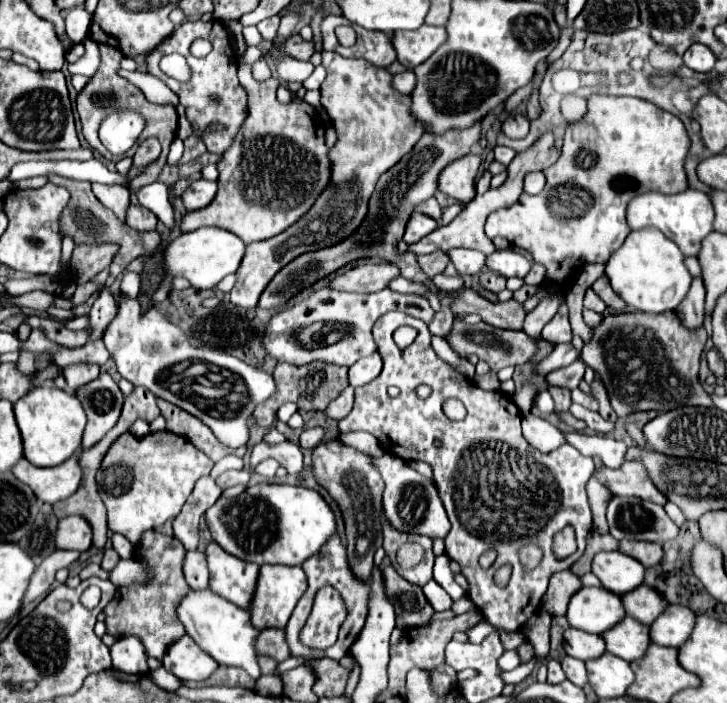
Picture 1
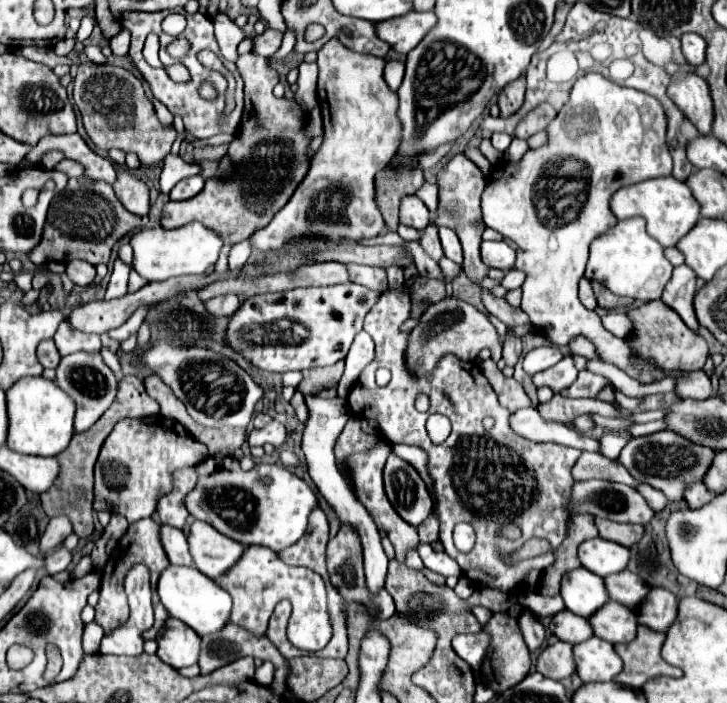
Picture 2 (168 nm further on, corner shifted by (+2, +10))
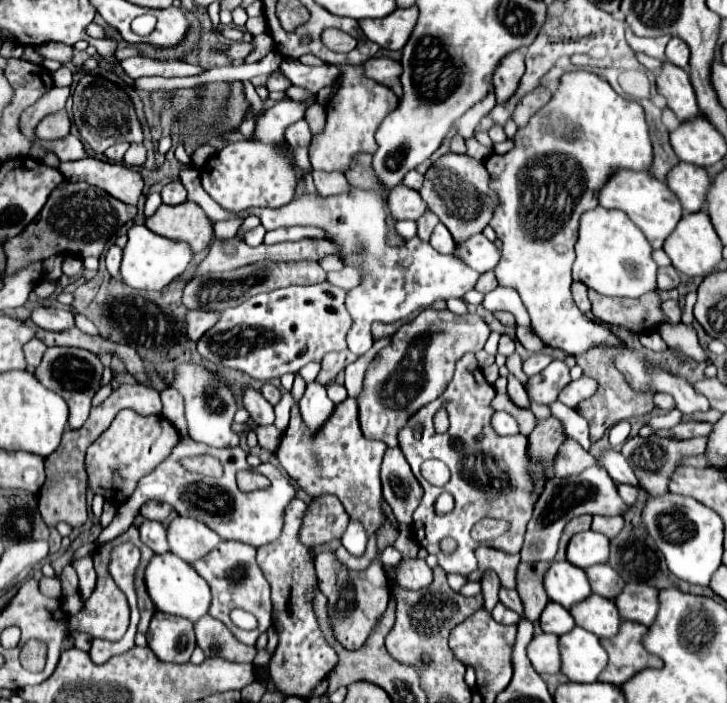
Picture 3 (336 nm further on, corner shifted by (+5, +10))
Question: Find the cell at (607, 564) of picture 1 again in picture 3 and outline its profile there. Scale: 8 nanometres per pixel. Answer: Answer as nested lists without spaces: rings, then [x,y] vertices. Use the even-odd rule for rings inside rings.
[[[586,530],[570,538],[566,548],[566,560],[578,568],[586,568],[594,564],[604,564],[608,552],[610,552],[608,538],[594,530]]]

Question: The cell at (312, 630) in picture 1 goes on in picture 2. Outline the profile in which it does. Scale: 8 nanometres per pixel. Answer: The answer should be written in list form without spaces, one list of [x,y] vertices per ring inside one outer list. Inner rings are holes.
[[[251,546],[241,556],[241,562],[217,578],[217,584],[225,588],[233,598],[233,622],[245,626],[253,634],[265,634],[267,622],[273,614],[273,608],[281,600],[293,604],[293,616],[289,624],[289,642],[301,650],[317,652],[327,646],[331,640],[331,622],[327,610],[327,590],[323,578],[309,568],[293,568],[285,564],[277,552],[261,546]]]

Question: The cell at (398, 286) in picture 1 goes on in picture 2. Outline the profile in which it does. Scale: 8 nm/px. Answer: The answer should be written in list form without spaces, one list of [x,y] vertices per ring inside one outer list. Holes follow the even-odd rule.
[[[349,264],[349,272],[357,284],[363,284],[371,290],[387,290],[387,272],[383,268]]]

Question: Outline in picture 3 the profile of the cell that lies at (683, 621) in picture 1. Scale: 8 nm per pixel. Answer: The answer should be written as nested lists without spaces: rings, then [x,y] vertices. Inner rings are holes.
[[[628,582],[616,596],[614,604],[624,620],[652,626],[658,612],[658,590],[642,582]]]

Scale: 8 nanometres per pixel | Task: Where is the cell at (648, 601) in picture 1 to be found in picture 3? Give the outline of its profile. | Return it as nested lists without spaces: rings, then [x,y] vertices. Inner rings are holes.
[[[594,564],[594,566],[588,566],[584,572],[590,582],[592,592],[600,594],[608,600],[614,600],[624,586],[624,580],[618,578],[618,572],[614,568],[610,568],[608,564]]]

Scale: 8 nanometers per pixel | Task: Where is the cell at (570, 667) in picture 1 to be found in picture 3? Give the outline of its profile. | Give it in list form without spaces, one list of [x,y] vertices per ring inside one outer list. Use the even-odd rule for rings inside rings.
[[[538,634],[526,648],[528,658],[538,674],[556,674],[560,672],[560,654],[558,654],[558,636]]]

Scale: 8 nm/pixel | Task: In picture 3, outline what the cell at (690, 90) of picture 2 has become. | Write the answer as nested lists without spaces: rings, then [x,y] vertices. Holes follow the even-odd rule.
[[[662,62],[662,70],[656,76],[656,90],[666,98],[668,108],[678,116],[678,120],[694,120],[700,114],[696,94],[690,86],[686,70],[676,68],[670,62]]]

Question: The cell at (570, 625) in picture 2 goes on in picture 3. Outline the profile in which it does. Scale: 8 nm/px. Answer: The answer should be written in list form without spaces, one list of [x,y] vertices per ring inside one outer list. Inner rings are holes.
[[[548,602],[540,614],[540,626],[544,632],[552,632],[560,636],[570,632],[570,628],[574,628],[574,620],[570,618],[570,612],[564,606],[558,606],[556,602]]]

